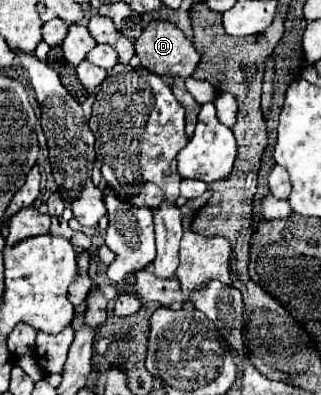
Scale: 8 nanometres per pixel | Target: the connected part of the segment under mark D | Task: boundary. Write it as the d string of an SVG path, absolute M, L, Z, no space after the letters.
M152 21L148 27L144 27L142 35L138 37L136 45L136 55L140 57L142 67L146 67L150 73L156 75L170 75L170 77L192 77L194 69L200 63L200 55L194 49L192 41L184 37L184 33L168 21Z

